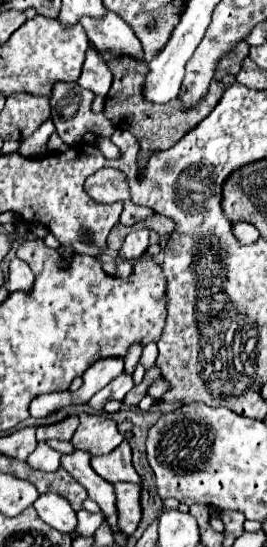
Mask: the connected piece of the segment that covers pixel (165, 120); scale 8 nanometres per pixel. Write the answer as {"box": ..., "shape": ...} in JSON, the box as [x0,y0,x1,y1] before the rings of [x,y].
{"box":[105,43,249,163],"shape":[[[239,43],[219,65],[219,69],[216,69],[213,77],[213,83],[209,87],[209,93],[207,97],[193,109],[189,111],[181,111],[181,101],[179,99],[173,99],[171,103],[167,105],[157,105],[157,103],[151,103],[147,101],[143,95],[141,95],[141,87],[143,87],[143,81],[145,81],[145,73],[147,73],[147,63],[141,63],[141,61],[135,61],[135,59],[117,59],[117,61],[109,61],[109,69],[113,73],[113,85],[111,85],[111,91],[105,99],[105,115],[111,119],[111,123],[119,129],[127,129],[131,131],[133,135],[137,135],[139,143],[141,143],[141,155],[139,155],[139,161],[143,163],[145,157],[149,157],[149,153],[153,151],[163,151],[163,149],[169,149],[173,147],[187,131],[191,131],[203,117],[207,117],[215,103],[221,99],[225,87],[219,83],[219,78],[224,77],[227,74],[233,74],[236,76],[241,69],[241,61],[245,59],[245,55],[249,55],[249,45],[247,43]]]}

